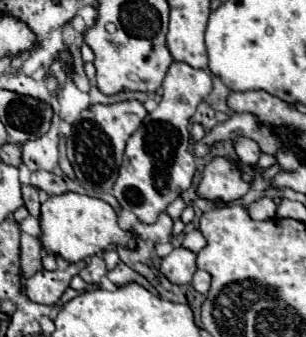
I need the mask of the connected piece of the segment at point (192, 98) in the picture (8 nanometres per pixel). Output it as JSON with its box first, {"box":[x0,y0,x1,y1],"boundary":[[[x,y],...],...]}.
{"box":[113,61,211,223],"boundary":[[[173,61],[165,81],[163,99],[155,111],[151,111],[143,125],[129,137],[119,177],[113,185],[113,195],[123,209],[133,211],[139,221],[155,223],[157,215],[167,209],[171,201],[187,191],[195,177],[195,157],[189,143],[189,119],[197,105],[211,93],[211,77],[203,69],[193,69],[187,63]]]}

